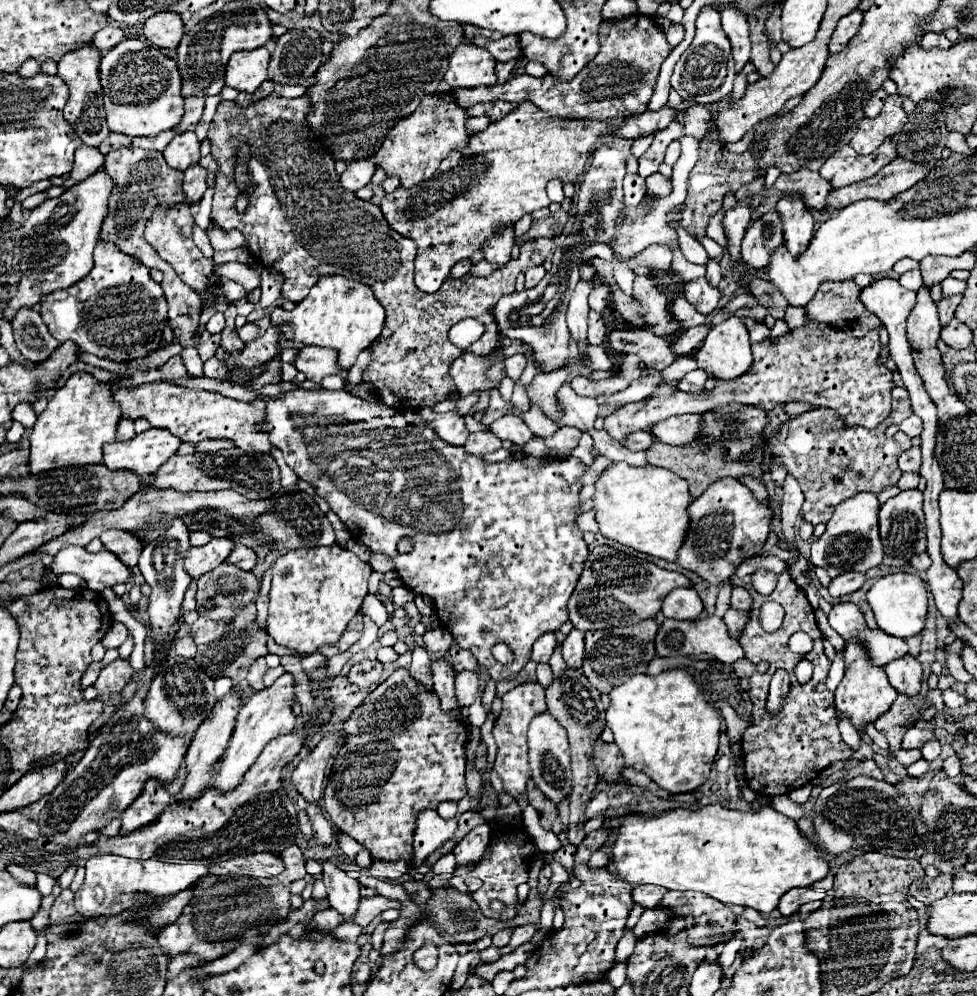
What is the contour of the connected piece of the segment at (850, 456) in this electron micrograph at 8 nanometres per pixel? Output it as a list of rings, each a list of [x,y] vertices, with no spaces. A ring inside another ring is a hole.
[[[895,386],[893,388],[893,412],[889,418],[885,418],[877,428],[863,428],[863,426],[845,426],[841,422],[841,418],[837,416],[835,410],[829,410],[829,408],[815,408],[811,412],[805,412],[801,416],[795,416],[791,420],[787,420],[773,436],[771,436],[771,442],[767,442],[763,446],[763,452],[769,454],[769,462],[773,462],[775,458],[779,458],[785,466],[787,466],[787,472],[793,474],[801,488],[803,488],[803,494],[805,494],[805,504],[803,504],[803,518],[811,524],[819,524],[819,522],[829,522],[833,510],[845,502],[847,498],[853,498],[855,494],[859,492],[873,492],[873,494],[879,494],[883,488],[887,486],[893,486],[899,482],[901,478],[901,470],[897,466],[897,460],[899,456],[911,448],[911,438],[903,432],[897,432],[895,436],[887,438],[885,436],[885,430],[887,426],[891,424],[899,424],[903,422],[907,416],[913,414],[911,410],[911,402],[909,402],[909,392],[905,388],[899,388]]]

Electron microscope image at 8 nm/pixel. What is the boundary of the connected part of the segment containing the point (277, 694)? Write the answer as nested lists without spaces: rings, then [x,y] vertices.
[[[287,672],[281,678],[277,678],[273,686],[269,686],[269,688],[257,692],[255,696],[247,698],[247,702],[239,710],[237,726],[235,726],[235,732],[231,736],[229,748],[225,750],[221,770],[215,776],[213,788],[217,792],[227,794],[227,792],[235,790],[243,782],[245,772],[253,766],[253,762],[257,760],[257,756],[261,754],[265,744],[269,740],[281,736],[281,734],[291,734],[293,732],[293,728],[295,728],[295,714],[291,710],[293,704],[295,704],[295,678],[291,674],[287,674]]]

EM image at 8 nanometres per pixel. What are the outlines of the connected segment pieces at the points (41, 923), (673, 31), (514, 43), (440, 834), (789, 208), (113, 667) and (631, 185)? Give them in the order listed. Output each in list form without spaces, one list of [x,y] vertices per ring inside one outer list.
[[[55,894],[45,896],[45,898],[43,898],[43,904],[41,904],[41,908],[39,908],[39,912],[33,916],[31,926],[33,926],[37,932],[43,932],[43,930],[49,926],[49,908],[51,908],[53,900],[55,900]]]
[[[673,24],[665,30],[665,36],[667,36],[667,42],[671,44],[671,48],[675,48],[681,40],[683,40],[683,26],[679,24]]]
[[[477,36],[477,38],[471,40],[471,44],[489,50],[495,56],[495,60],[499,60],[499,62],[507,62],[507,60],[519,58],[519,54],[521,54],[517,36],[503,36],[501,40],[489,40],[489,38]]]
[[[423,810],[423,814],[417,816],[415,824],[411,870],[421,866],[427,854],[437,850],[443,842],[447,842],[455,830],[457,830],[457,818],[443,820],[435,810]]]
[[[783,196],[775,212],[779,214],[783,222],[783,238],[787,250],[797,258],[805,252],[809,246],[809,240],[813,238],[813,216],[805,208],[803,200],[793,200],[795,196]]]
[[[117,658],[115,662],[111,662],[109,666],[105,666],[95,682],[95,688],[101,696],[111,696],[111,694],[121,694],[123,688],[127,686],[127,682],[133,676],[133,668],[129,664],[129,660]]]
[[[627,172],[623,190],[625,190],[625,204],[627,204],[627,206],[635,206],[635,204],[639,204],[639,202],[643,200],[643,196],[645,196],[645,192],[647,192],[645,180],[643,180],[639,174]]]

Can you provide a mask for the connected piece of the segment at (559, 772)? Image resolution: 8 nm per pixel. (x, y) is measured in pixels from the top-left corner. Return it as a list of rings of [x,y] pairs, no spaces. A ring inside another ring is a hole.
[[[539,714],[535,720],[531,720],[529,726],[529,764],[531,764],[531,776],[539,790],[553,802],[559,804],[561,800],[569,798],[571,794],[571,758],[569,758],[569,742],[565,728],[549,714]]]

